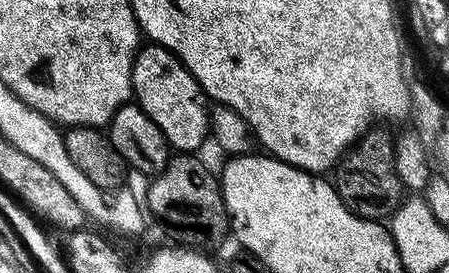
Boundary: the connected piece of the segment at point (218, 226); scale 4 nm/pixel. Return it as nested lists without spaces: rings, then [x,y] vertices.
[[[176,154],[160,175],[151,177],[146,196],[146,208],[160,220],[180,231],[185,245],[204,246],[216,244],[230,232],[228,211],[224,205],[224,189],[221,188],[217,173],[211,172],[196,154]]]

